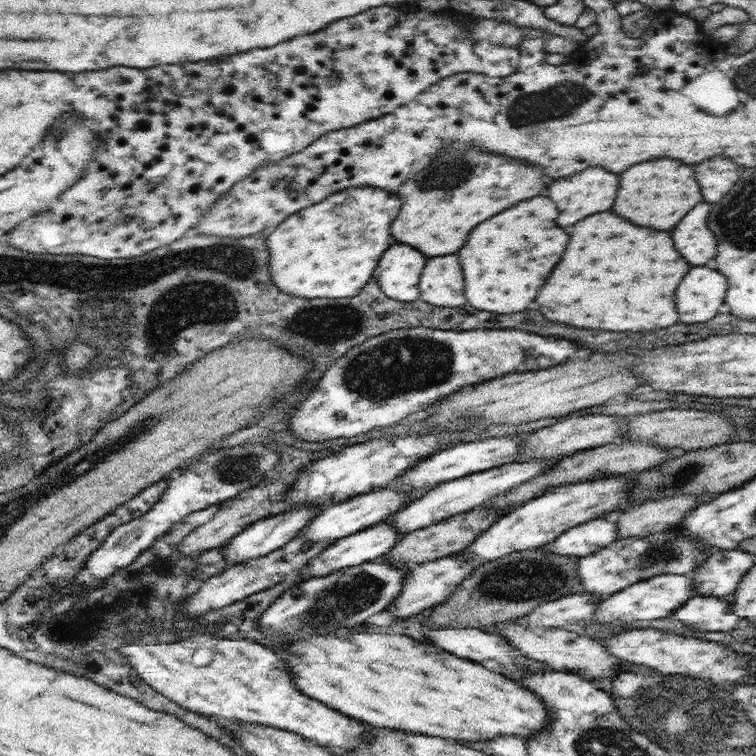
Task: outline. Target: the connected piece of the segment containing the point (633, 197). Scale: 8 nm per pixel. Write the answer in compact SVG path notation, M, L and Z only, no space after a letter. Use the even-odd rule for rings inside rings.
M658 158L631 166L620 176L620 190L614 202L614 212L636 226L650 226L658 230L672 230L688 210L702 202L700 186L694 170L670 158Z

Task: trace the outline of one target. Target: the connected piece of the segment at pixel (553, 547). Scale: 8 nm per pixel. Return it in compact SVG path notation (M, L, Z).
M614 518L590 520L580 526L566 529L544 547L547 552L579 559L614 542L617 529L618 522Z

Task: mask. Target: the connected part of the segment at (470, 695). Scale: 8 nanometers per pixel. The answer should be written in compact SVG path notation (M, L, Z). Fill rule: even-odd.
M362 632L348 634L348 638L336 636L336 640L299 640L294 640L294 646L288 650L292 662L286 664L294 674L296 686L311 699L319 700L329 708L359 722L368 722L376 728L410 730L426 736L482 742L500 734L518 734L530 738L547 728L551 722L547 708L528 688L502 674L486 670L482 664L468 662L410 636Z

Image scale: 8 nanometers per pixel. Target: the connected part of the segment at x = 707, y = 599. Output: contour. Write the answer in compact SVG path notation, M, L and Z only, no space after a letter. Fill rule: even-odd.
M694 595L673 615L682 624L695 626L698 630L728 631L736 628L736 620L730 614L730 604L714 596Z

